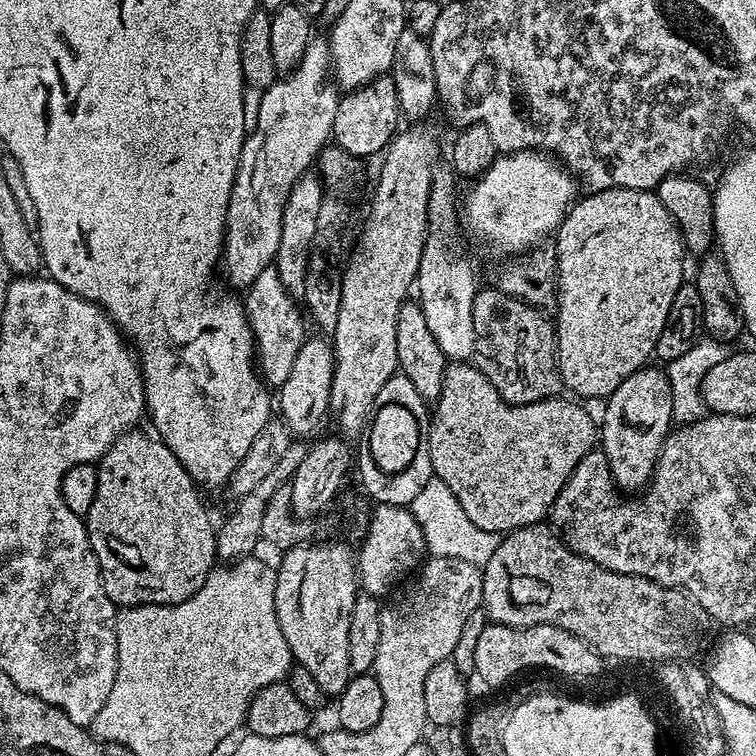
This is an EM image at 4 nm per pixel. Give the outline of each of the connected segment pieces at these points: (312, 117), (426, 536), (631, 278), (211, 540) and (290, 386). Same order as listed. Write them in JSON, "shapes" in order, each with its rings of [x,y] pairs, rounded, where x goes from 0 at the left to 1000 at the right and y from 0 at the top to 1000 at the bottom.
{"shapes":[[[[414,50],[407,54],[405,71],[399,71],[399,82],[394,82],[392,91],[372,99],[349,118],[347,142],[341,144],[341,161],[336,172],[323,181],[315,225],[304,254],[304,272],[299,280],[294,360],[302,364],[308,382],[328,382],[336,368],[347,362],[347,357],[361,353],[368,336],[368,320],[373,320],[373,283],[378,283],[378,262],[384,262],[389,241],[414,221],[415,213],[423,205],[423,197],[439,185],[447,122],[437,110],[438,94],[439,69],[434,65],[433,52]]],[[[575,632],[566,635],[563,643],[553,648],[553,659],[545,661],[542,676],[557,697],[562,726],[570,734],[607,738],[610,743],[638,749],[648,743],[653,728],[659,728],[664,713],[663,705],[638,701],[638,696],[627,696],[627,690],[622,690],[616,675],[611,675],[606,659],[601,659],[590,638]]],[[[808,249],[769,258],[746,284],[745,294],[733,308],[734,317],[733,433],[741,500],[745,512],[758,519],[758,525],[803,526],[823,511],[823,505],[828,505],[828,500],[833,500],[833,495],[864,475],[870,442],[876,442],[876,431],[881,431],[881,415],[886,415],[892,389],[897,389],[899,377],[907,370],[905,311],[866,253]]],[[[171,569],[155,577],[153,582],[140,595],[140,601],[130,610],[130,653],[124,653],[124,665],[119,668],[114,684],[114,697],[119,722],[132,745],[132,758],[135,770],[140,780],[140,791],[159,804],[176,804],[184,799],[234,799],[246,791],[251,791],[272,770],[272,765],[280,757],[283,747],[287,745],[286,738],[286,698],[283,688],[275,684],[275,672],[270,668],[270,661],[265,657],[266,647],[250,624],[235,611],[233,602],[217,589],[217,583],[210,579],[194,577],[187,569]]],[[[418,442],[414,450],[413,446],[403,448],[401,458],[394,463],[394,474],[389,474],[389,484],[378,505],[373,505],[373,511],[368,515],[368,550],[388,578],[417,578],[419,575],[417,571],[422,569],[429,549],[435,549],[434,533],[443,483],[444,468],[439,464],[438,454],[427,443]]]]}

